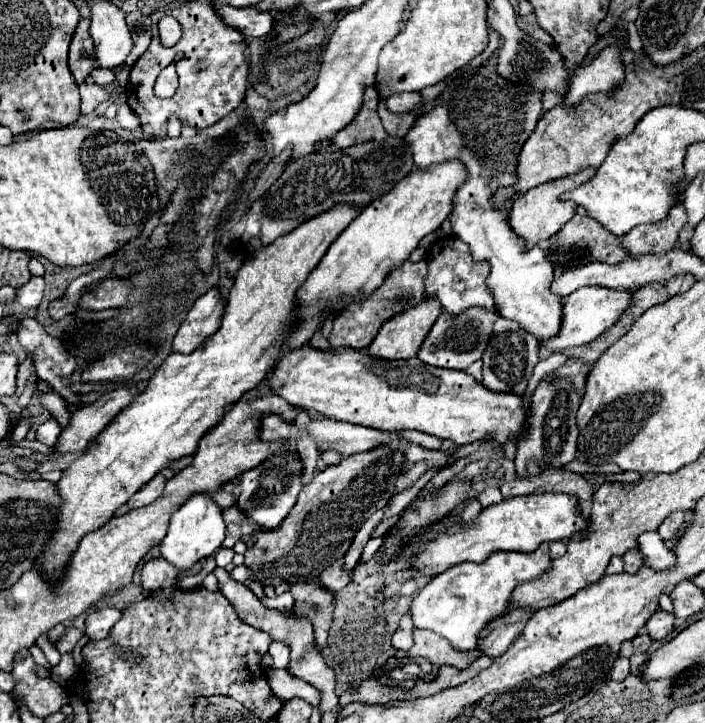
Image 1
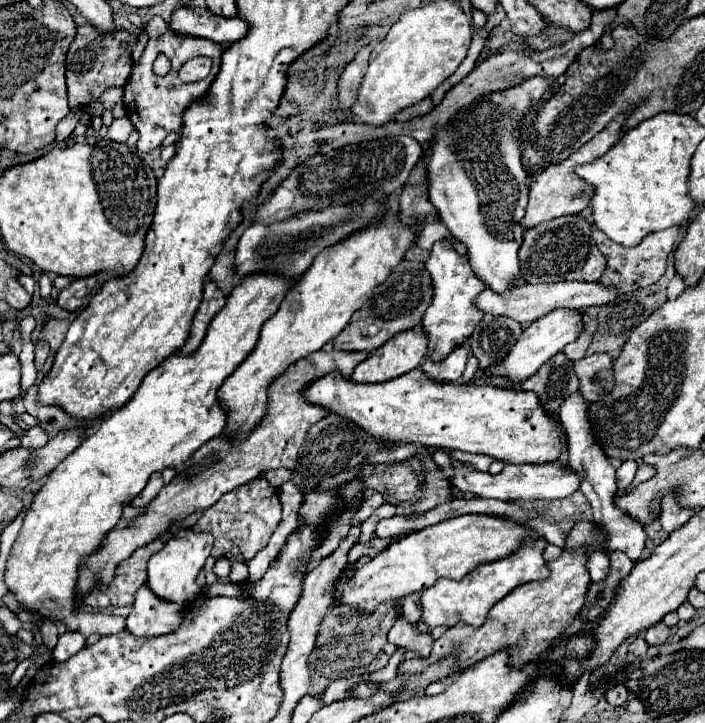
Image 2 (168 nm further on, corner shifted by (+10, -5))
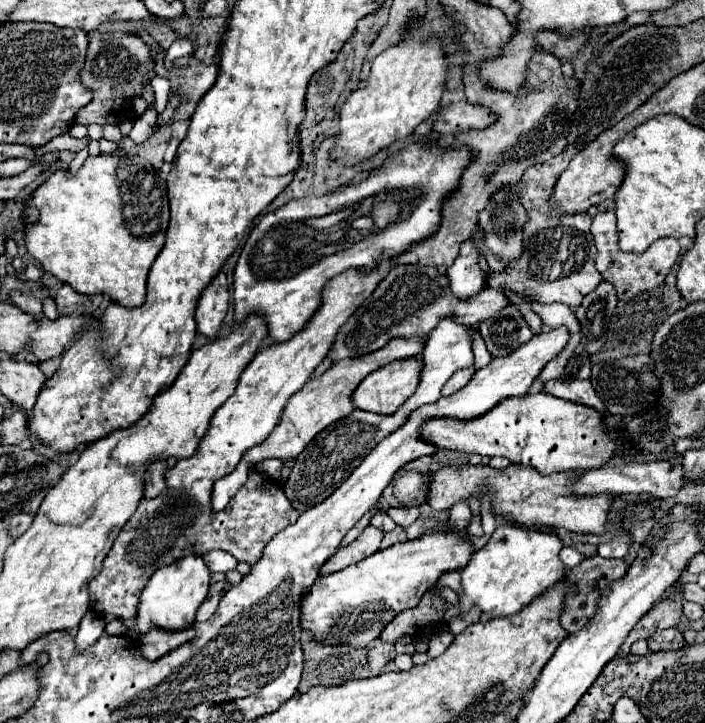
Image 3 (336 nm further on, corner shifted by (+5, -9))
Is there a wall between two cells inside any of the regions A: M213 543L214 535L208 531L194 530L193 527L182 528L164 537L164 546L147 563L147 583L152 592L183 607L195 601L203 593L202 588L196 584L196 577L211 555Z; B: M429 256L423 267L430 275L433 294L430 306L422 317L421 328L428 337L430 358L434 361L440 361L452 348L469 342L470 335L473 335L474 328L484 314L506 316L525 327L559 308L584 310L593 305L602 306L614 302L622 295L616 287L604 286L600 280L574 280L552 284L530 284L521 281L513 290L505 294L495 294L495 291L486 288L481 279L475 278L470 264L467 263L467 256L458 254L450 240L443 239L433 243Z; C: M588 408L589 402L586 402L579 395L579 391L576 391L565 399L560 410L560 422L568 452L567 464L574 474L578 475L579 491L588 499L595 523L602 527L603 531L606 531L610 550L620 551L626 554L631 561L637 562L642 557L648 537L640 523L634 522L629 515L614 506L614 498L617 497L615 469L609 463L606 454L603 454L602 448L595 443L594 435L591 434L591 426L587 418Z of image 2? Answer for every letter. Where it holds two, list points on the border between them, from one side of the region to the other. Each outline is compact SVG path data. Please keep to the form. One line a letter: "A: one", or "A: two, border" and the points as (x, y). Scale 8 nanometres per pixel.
A: one
B: two, border (486, 288), (473, 301), (484, 313)
C: one

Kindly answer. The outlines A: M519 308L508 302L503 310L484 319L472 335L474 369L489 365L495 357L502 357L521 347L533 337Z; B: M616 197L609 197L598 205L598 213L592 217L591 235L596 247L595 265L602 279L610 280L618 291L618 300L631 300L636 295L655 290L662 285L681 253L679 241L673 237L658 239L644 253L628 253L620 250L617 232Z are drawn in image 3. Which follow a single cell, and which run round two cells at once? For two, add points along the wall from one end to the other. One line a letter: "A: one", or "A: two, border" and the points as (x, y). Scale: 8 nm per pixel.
A: two, border (477, 330), (486, 349), (494, 357)
B: one

